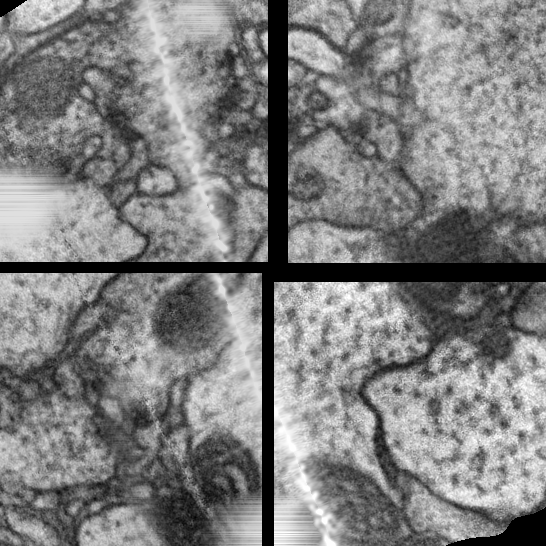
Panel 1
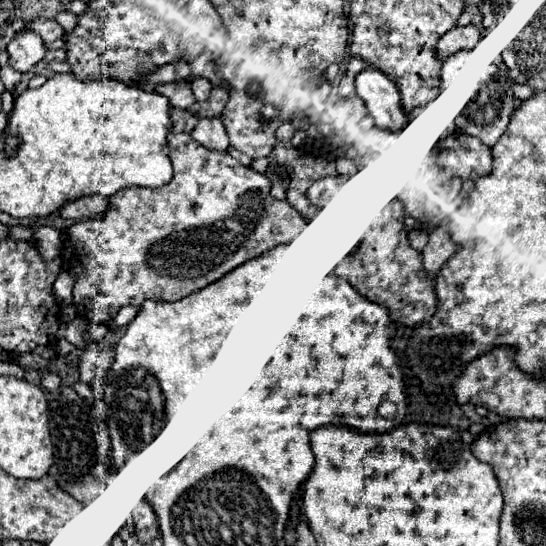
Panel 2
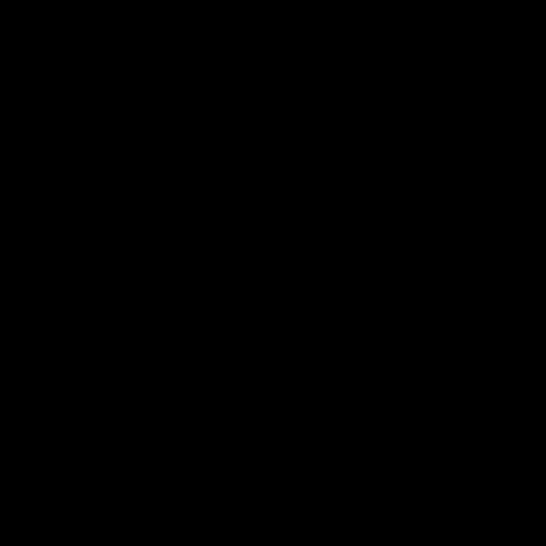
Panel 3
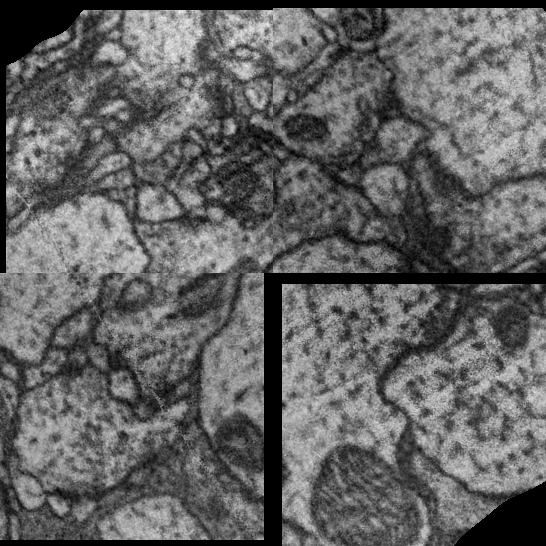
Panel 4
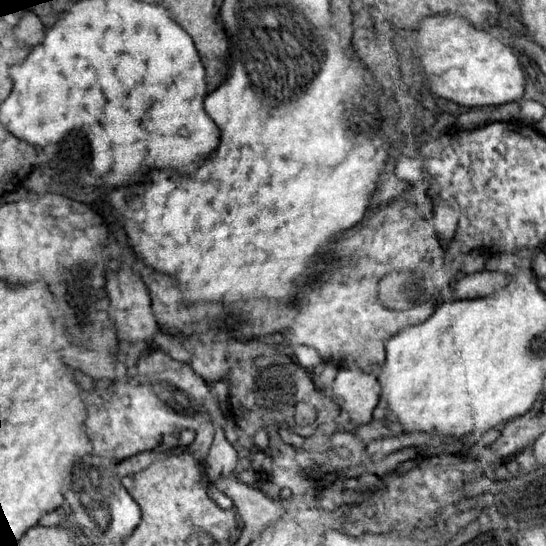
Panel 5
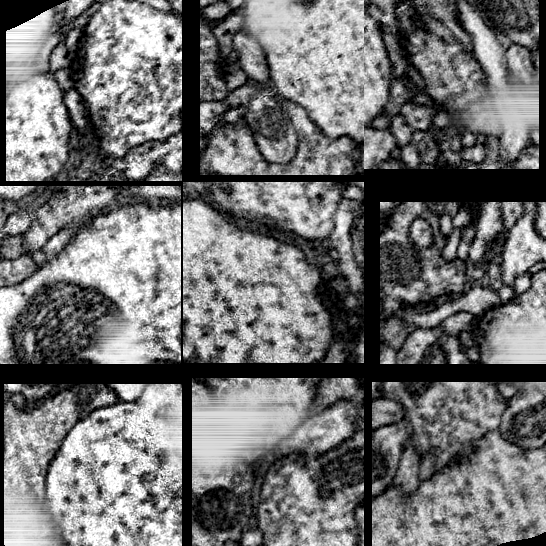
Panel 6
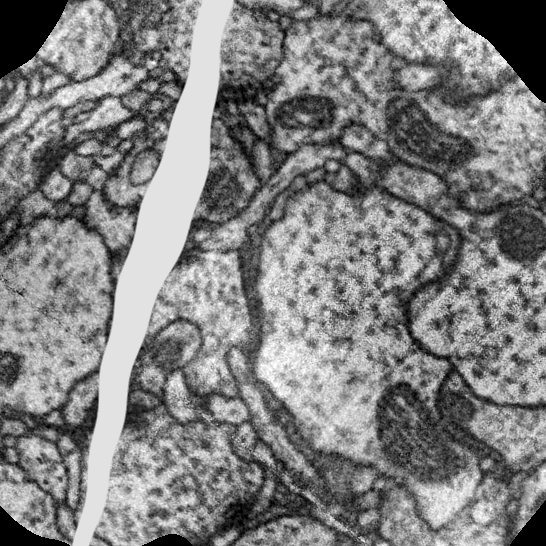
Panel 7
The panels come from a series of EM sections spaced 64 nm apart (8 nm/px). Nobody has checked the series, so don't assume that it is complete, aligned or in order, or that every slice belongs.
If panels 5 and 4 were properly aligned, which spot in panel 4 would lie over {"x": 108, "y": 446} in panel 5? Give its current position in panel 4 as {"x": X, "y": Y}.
{"x": 363, "y": 59}

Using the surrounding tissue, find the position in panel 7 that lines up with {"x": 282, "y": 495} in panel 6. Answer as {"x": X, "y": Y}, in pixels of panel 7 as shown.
{"x": 481, "y": 190}

